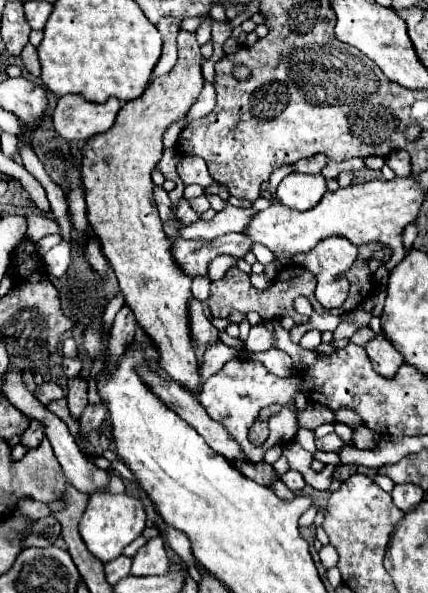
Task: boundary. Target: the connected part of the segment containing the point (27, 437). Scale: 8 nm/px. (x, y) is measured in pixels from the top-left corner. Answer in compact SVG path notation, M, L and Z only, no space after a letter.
M31 420L29 428L21 434L21 444L25 444L31 450L31 448L39 446L39 442L43 440L43 436L45 436L43 434L43 424L39 420Z

